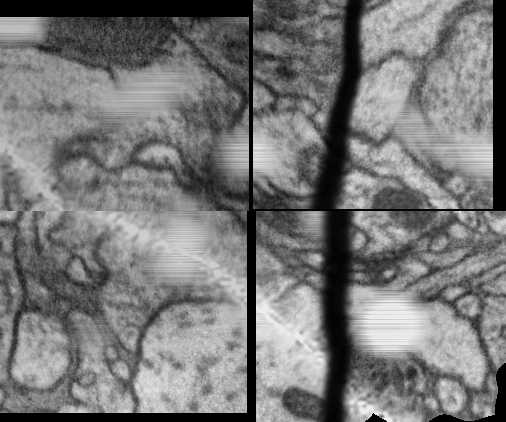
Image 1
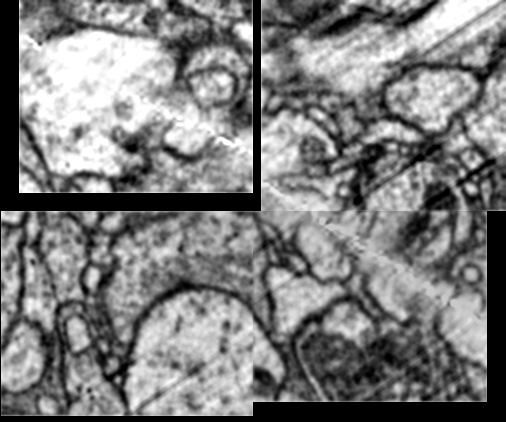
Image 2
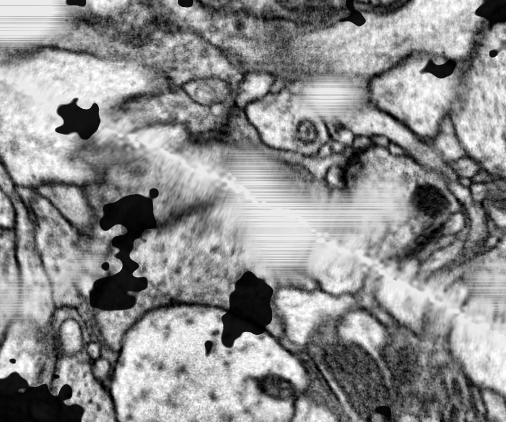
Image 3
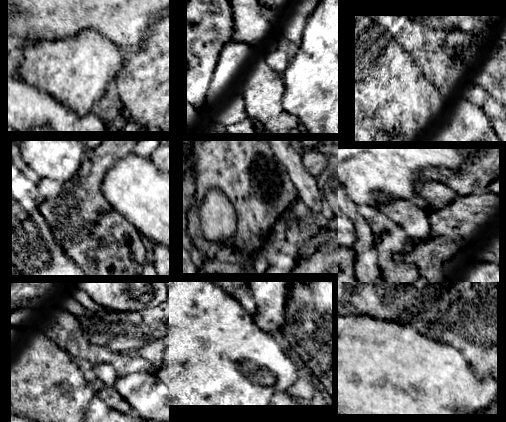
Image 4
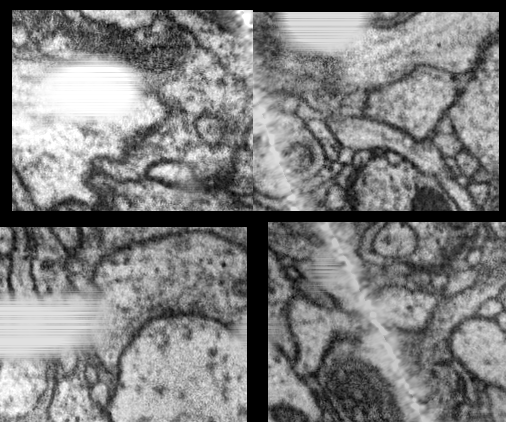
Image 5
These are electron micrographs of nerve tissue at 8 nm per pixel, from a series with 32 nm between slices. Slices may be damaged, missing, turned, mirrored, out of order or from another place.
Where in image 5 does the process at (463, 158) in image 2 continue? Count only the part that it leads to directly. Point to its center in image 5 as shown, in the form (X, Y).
(468, 163)

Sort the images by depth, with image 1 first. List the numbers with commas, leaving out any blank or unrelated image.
1, 4, 5, 3, 2

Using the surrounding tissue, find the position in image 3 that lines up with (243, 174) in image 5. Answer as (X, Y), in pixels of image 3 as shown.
(234, 126)

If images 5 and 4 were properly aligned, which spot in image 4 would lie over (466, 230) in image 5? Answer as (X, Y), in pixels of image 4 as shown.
(279, 202)

